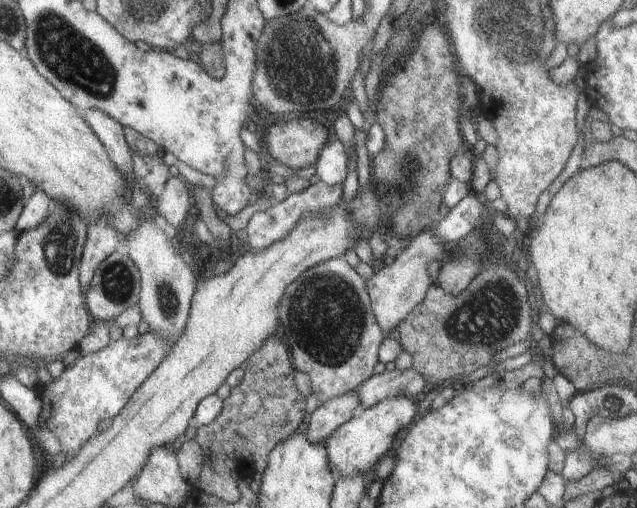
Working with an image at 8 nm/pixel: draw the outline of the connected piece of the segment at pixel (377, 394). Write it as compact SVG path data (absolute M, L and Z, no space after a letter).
M395 369L369 377L358 386L355 394L360 405L371 408L380 401L398 396L419 399L423 396L424 387L426 387L426 379L416 370Z

